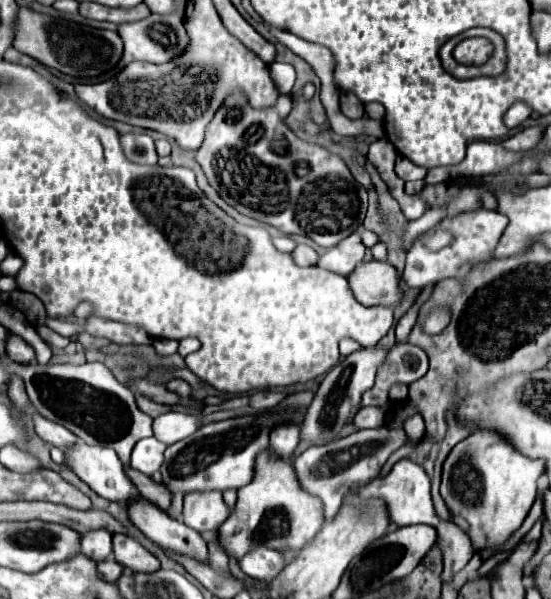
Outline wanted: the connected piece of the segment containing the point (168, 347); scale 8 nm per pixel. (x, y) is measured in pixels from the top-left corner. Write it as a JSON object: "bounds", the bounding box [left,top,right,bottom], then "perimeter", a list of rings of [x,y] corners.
{"bounds":[153,340,177,356],"perimeter":[[[153,340],[153,346],[155,346],[157,354],[161,354],[161,356],[169,356],[169,354],[177,352],[175,340]]]}

